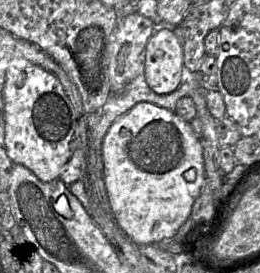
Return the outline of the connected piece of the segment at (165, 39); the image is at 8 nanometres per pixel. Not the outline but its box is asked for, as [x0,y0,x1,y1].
[144,23,183,95]

